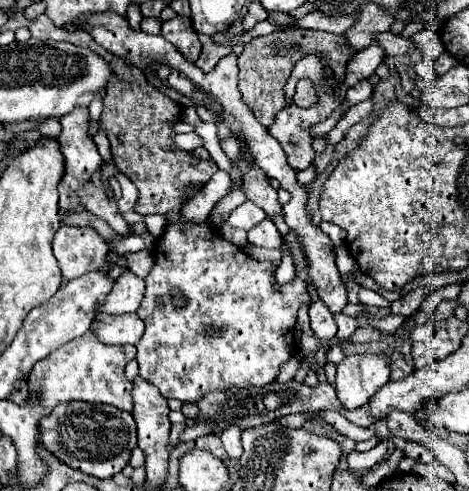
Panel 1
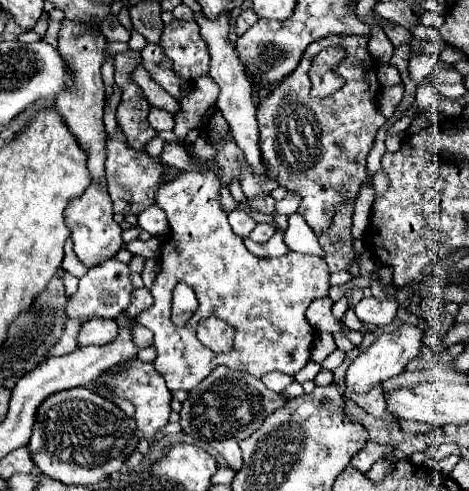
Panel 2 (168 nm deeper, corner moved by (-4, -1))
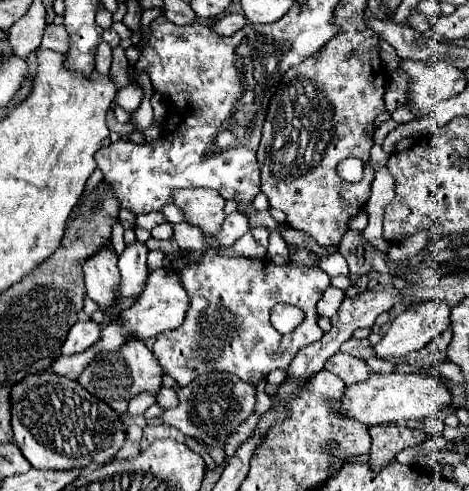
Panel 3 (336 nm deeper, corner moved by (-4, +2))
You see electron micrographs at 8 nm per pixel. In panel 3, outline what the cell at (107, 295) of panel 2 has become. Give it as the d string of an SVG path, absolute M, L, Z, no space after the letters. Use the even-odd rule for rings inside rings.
M133 242L127 244L125 252L119 258L119 270L121 270L121 286L119 294L121 296L135 296L139 298L147 280L147 254L149 248L145 242Z

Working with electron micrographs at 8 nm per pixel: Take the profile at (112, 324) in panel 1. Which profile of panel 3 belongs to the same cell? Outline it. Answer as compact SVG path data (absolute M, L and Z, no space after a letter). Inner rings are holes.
M91 320L89 322L77 322L69 330L69 336L67 336L65 344L61 346L61 354L71 356L71 354L83 352L85 348L91 348L99 340L99 334L101 334L99 326L93 324Z

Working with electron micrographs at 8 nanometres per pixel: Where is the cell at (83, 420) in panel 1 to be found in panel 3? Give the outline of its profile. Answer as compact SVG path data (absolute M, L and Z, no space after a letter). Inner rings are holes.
M37 372L11 388L9 402L11 402L11 426L15 432L13 442L19 446L23 456L35 468L71 470L71 468L85 468L95 462L105 464L115 458L115 452L121 450L125 442L125 424L121 422L121 418L105 402L91 396L77 380L69 380L53 372Z

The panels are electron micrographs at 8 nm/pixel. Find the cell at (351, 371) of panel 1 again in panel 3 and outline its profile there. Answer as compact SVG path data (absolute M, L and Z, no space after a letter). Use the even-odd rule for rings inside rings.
M427 300L427 302L421 302L421 304L409 306L407 310L403 310L395 318L395 322L391 322L389 332L373 348L375 354L379 358L391 358L391 356L407 356L413 350L421 350L429 340L439 336L451 324L449 314L451 314L451 308L447 304L443 304L443 300Z

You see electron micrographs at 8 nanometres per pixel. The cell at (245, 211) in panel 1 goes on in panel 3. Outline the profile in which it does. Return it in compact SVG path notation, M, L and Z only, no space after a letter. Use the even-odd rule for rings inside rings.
M235 210L233 214L225 216L223 226L221 226L221 232L217 232L217 236L213 236L213 238L217 240L217 244L219 244L219 246L229 248L229 246L233 246L233 244L235 244L235 240L239 240L245 232L249 232L247 216Z

